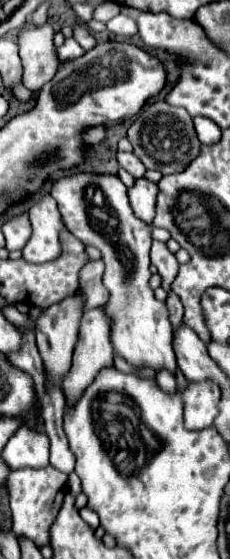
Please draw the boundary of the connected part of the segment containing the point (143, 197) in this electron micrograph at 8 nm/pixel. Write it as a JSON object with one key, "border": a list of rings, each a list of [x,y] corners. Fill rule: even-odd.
{"border":[[[139,178],[135,182],[135,186],[129,190],[129,202],[131,208],[135,212],[135,216],[139,216],[139,220],[147,222],[151,226],[153,218],[155,218],[155,198],[157,198],[157,184]]]}

